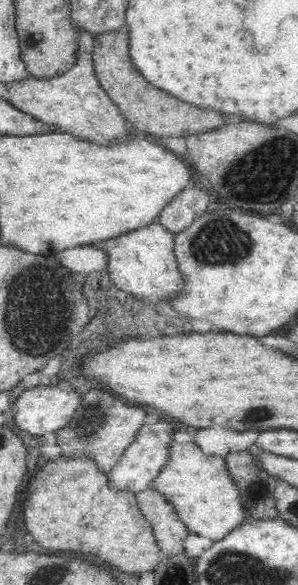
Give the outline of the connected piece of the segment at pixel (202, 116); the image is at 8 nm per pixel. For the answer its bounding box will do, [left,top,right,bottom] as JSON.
[92,24,233,138]

